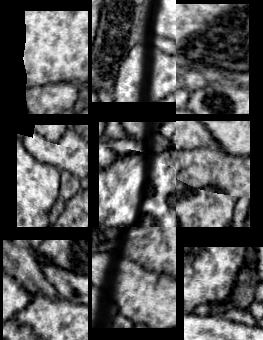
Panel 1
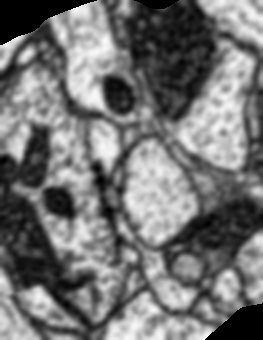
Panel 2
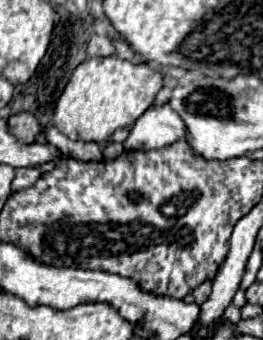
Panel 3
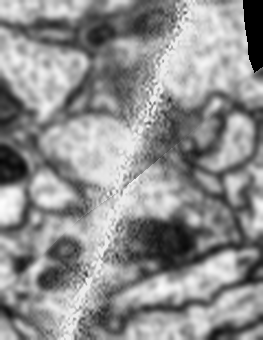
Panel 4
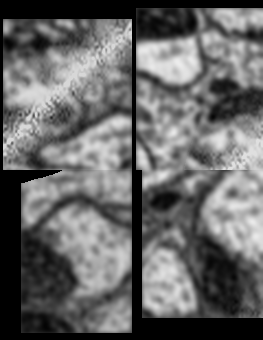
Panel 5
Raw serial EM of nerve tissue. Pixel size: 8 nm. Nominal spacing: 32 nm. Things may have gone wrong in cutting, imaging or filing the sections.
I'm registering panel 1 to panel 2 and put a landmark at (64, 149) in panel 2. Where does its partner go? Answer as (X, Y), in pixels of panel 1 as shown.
(191, 172)

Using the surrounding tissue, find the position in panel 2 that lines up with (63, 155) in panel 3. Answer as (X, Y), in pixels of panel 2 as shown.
(125, 246)

